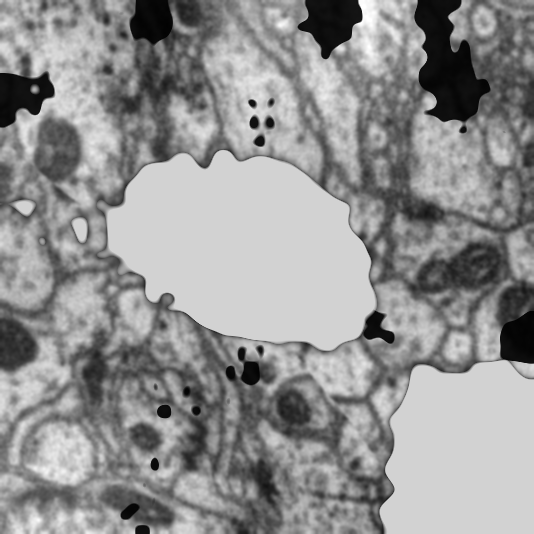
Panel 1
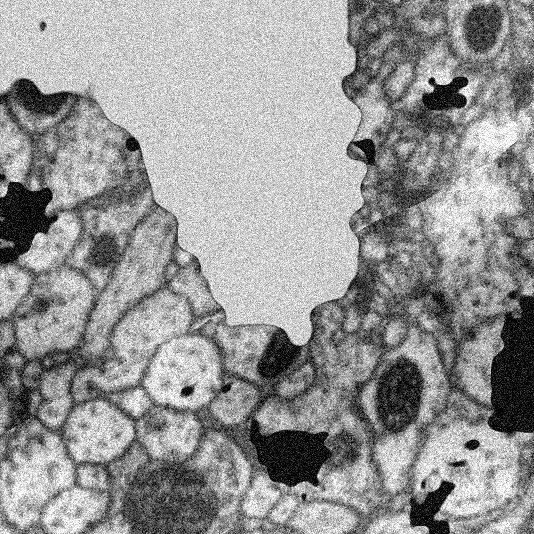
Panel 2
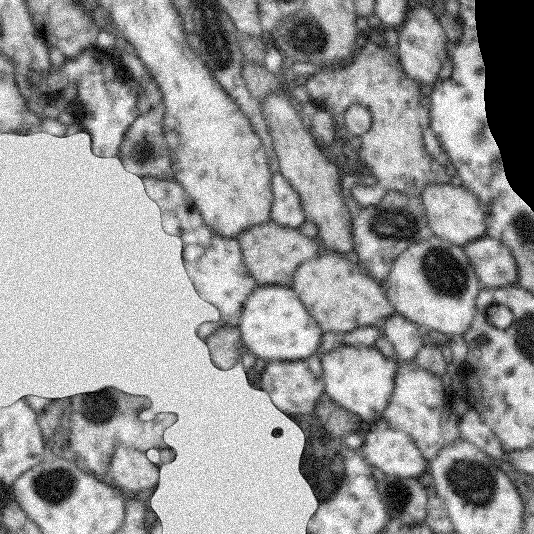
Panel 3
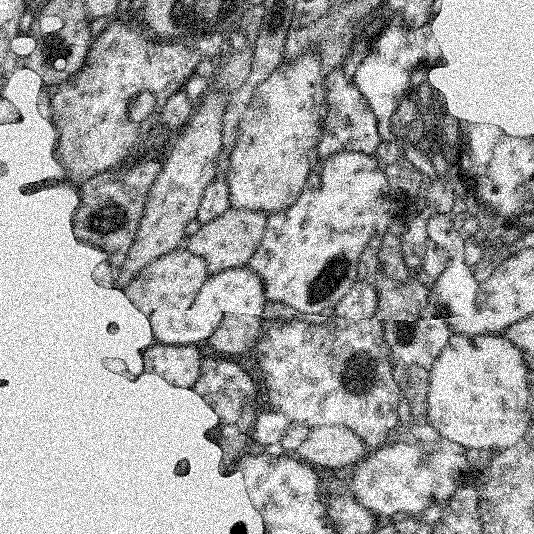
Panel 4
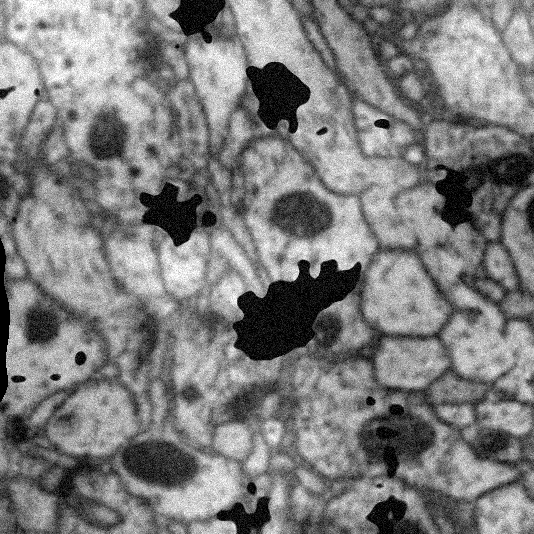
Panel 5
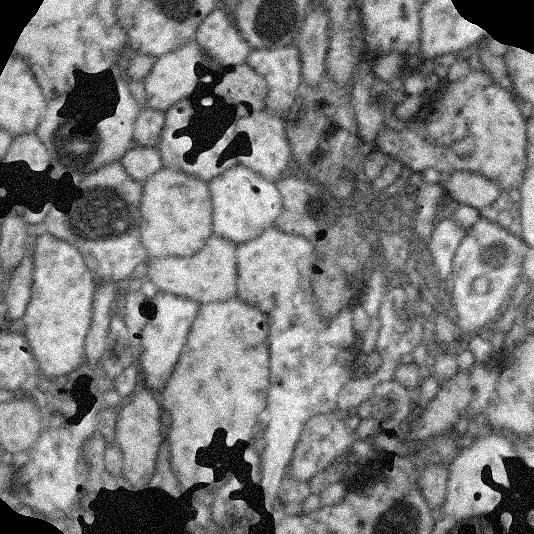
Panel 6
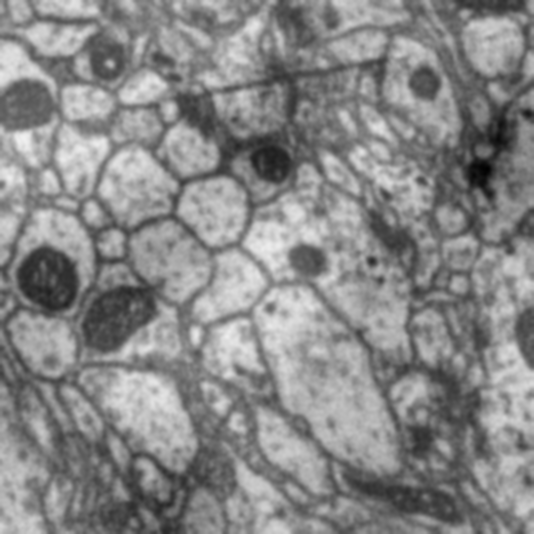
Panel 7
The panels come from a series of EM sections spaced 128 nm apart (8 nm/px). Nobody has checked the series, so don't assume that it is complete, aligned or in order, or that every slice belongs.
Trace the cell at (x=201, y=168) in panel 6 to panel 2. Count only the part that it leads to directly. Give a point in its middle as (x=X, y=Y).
(x=95, y=432)

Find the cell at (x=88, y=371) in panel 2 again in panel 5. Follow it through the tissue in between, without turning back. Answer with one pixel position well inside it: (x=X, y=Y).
(x=498, y=264)

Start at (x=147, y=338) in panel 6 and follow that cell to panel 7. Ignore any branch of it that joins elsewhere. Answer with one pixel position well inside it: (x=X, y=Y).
(x=228, y=351)

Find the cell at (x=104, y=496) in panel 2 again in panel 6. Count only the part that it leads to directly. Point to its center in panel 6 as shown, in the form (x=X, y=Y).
(x=215, y=32)

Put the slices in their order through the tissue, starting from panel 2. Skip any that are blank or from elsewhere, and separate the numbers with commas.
2, 4, 3, 5, 1, 7, 6

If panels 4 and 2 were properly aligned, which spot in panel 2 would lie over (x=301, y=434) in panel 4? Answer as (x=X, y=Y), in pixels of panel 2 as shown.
(x=297, y=505)

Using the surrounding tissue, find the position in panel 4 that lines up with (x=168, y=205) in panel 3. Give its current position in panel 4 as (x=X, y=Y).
(x=334, y=176)

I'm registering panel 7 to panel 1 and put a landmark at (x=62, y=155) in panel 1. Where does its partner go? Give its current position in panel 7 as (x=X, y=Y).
(x=531, y=329)

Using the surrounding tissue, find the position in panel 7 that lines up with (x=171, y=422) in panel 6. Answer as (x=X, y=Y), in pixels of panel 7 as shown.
(x=308, y=419)

